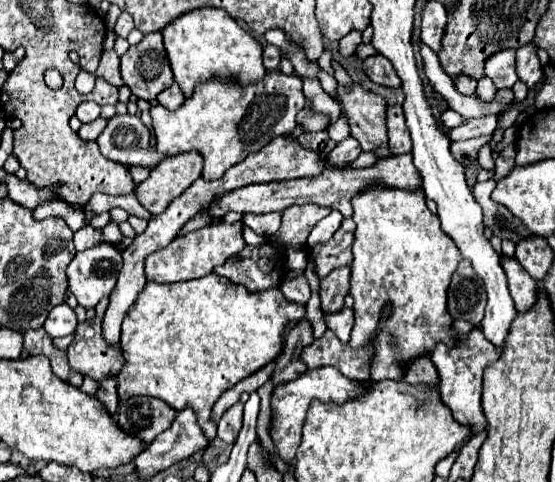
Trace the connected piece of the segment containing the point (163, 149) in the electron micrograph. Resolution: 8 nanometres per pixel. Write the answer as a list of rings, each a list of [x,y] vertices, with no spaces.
[[[268,72],[264,80],[250,86],[220,82],[198,84],[194,94],[174,112],[160,104],[150,108],[158,138],[156,150],[164,158],[190,150],[200,152],[204,158],[202,178],[210,182],[214,178],[222,178],[230,166],[242,162],[248,154],[264,148],[274,136],[292,132],[296,128],[296,114],[304,108],[304,104],[306,98],[302,94],[302,78],[286,76],[282,72]]]

